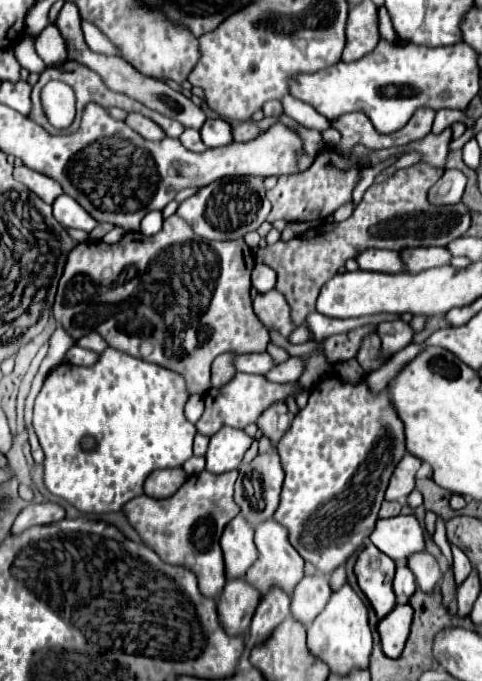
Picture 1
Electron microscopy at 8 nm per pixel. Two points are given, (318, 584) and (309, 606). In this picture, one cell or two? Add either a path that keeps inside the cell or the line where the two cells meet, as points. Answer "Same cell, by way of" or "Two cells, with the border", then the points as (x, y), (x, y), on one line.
Same cell, by way of (311, 593)

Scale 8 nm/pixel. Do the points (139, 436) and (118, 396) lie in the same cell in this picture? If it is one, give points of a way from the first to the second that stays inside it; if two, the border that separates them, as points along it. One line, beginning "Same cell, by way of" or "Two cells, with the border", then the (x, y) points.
Same cell, by way of (125, 407)

